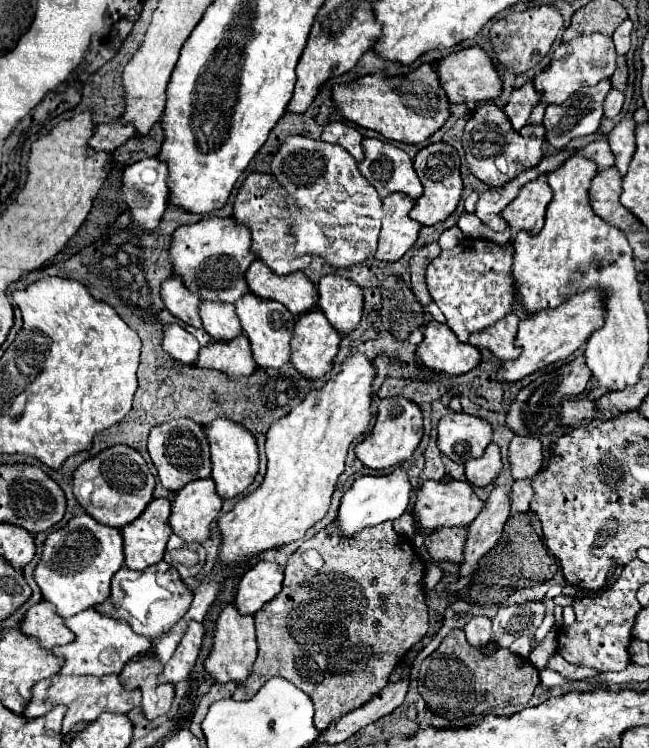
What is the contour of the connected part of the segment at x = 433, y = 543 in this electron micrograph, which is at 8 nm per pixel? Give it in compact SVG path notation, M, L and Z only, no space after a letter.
M439 529L427 535L427 549L435 561L463 561L463 545L467 541L467 529Z

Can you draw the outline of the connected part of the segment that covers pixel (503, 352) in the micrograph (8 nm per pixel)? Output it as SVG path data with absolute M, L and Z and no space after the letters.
M509 313L495 325L491 325L483 331L471 333L469 345L485 347L493 355L497 355L501 361L511 361L521 351L513 345L513 337L517 335L517 325L519 325L519 317L515 313Z

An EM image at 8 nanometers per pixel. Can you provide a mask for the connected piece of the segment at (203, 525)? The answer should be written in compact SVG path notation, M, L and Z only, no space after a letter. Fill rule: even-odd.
M211 479L189 481L177 491L169 525L185 541L203 543L211 537L211 523L219 515L223 499L217 495Z

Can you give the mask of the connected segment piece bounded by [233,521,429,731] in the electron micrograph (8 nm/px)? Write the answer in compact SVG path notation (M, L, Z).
M329 523L315 537L289 555L285 565L283 589L255 617L259 655L247 681L239 683L233 699L251 699L271 677L283 677L305 691L315 705L315 727L323 731L329 723L345 713L365 705L381 691L389 675L403 661L405 653L423 639L429 629L429 611L425 603L425 563L409 537L395 533L393 523L365 527L351 537L337 533L337 525Z

